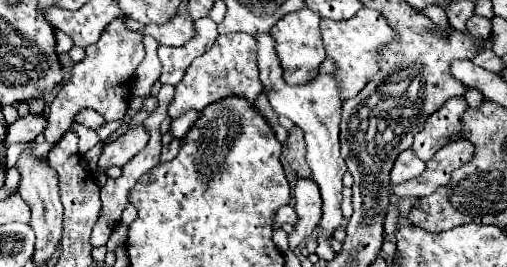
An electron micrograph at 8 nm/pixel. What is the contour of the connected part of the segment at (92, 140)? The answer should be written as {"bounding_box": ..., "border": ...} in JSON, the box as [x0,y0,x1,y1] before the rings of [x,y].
{"bounding_box":[73,123,99,155],"border":[[[75,123],[73,131],[77,131],[77,135],[79,135],[79,153],[81,155],[85,155],[89,149],[93,149],[99,143],[99,137],[97,137],[97,133],[93,129],[85,129],[83,125]]]}

